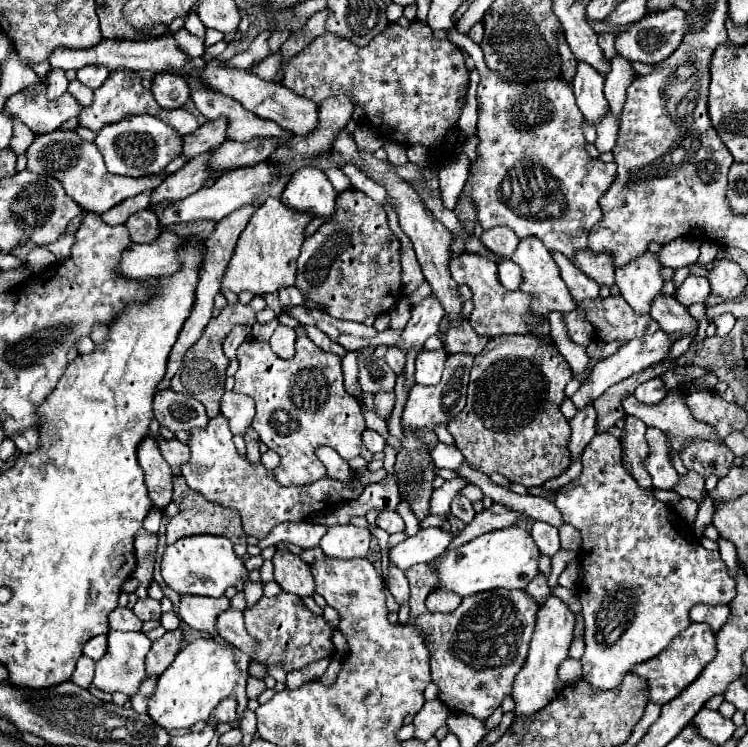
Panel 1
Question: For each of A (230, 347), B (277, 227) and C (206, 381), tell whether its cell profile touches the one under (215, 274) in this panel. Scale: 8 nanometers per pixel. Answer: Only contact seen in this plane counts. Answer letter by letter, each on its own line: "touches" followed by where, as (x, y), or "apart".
A: apart
B: touches (235, 247)
C: touches (191, 346)

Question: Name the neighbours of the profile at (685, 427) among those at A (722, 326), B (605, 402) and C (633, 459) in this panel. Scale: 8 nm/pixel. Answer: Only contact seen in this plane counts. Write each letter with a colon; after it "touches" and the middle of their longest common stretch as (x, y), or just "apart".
A: apart
B: touches (622, 402)
C: touches (638, 418)

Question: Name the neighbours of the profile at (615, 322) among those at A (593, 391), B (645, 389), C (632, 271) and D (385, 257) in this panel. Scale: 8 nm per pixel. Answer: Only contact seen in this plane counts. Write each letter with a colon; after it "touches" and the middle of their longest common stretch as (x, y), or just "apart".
A: touches (640, 336)
B: apart
C: touches (631, 307)
D: apart

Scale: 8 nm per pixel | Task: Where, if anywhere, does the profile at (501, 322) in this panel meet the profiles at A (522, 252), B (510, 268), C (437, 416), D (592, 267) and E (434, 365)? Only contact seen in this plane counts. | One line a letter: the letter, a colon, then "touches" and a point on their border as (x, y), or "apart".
A: touches (531, 299)
B: touches (501, 283)
C: apart
D: apart
E: apart

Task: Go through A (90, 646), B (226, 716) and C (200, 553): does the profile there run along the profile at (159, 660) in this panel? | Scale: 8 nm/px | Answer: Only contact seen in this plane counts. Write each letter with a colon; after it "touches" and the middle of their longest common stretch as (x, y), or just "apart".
A: apart
B: apart
C: apart

